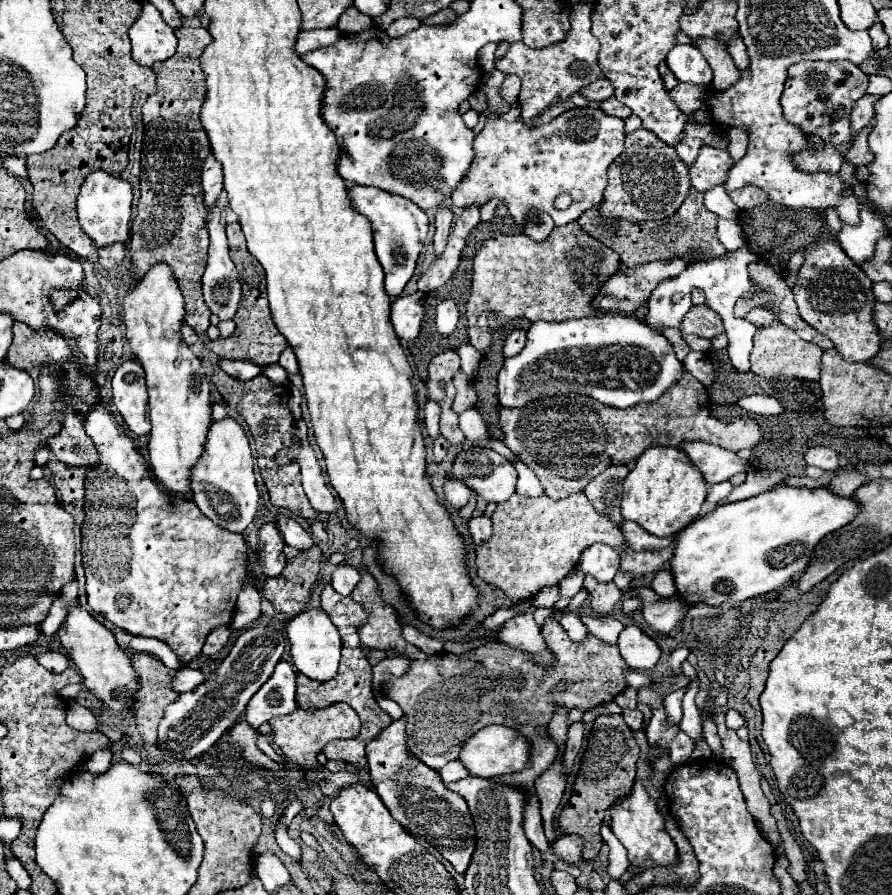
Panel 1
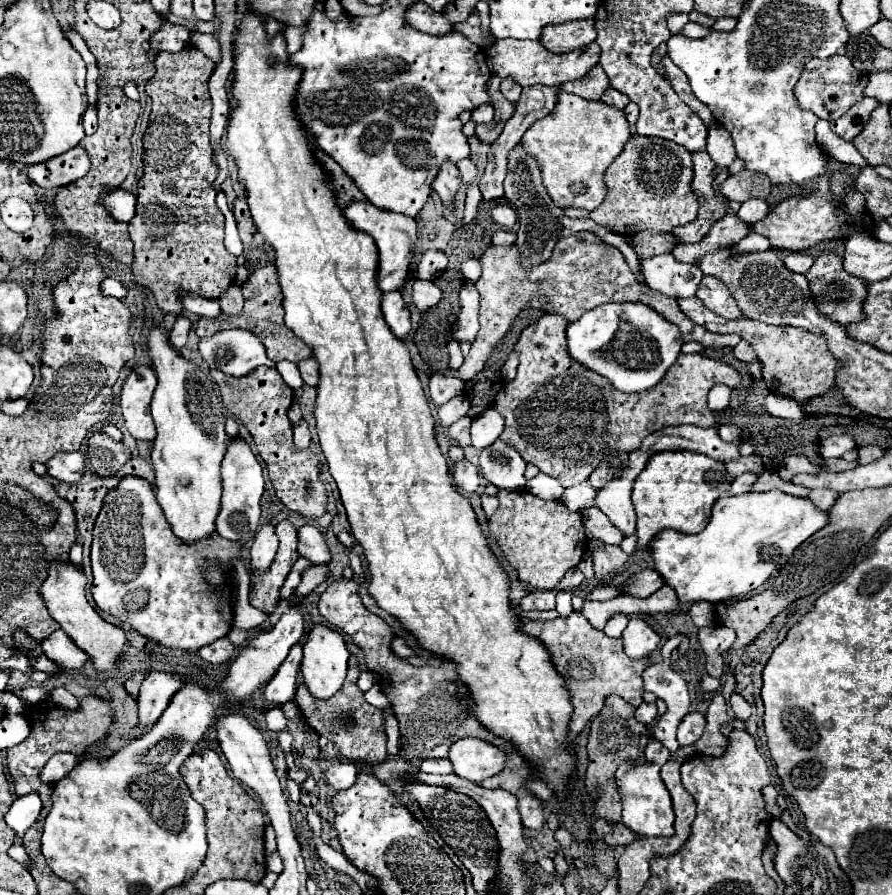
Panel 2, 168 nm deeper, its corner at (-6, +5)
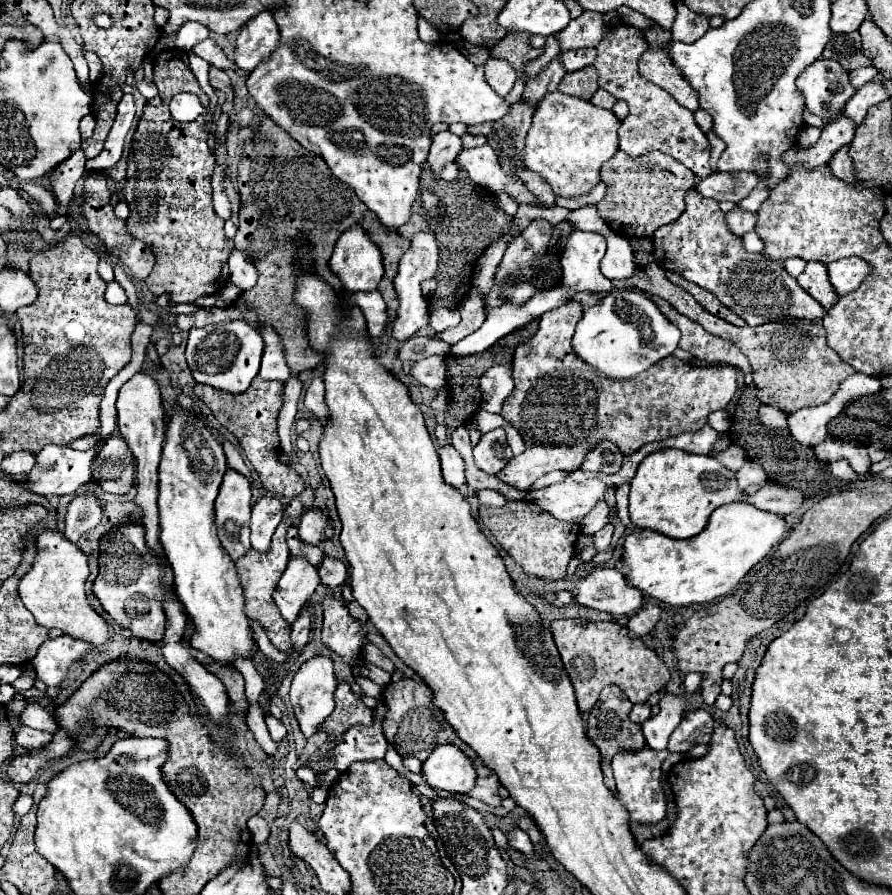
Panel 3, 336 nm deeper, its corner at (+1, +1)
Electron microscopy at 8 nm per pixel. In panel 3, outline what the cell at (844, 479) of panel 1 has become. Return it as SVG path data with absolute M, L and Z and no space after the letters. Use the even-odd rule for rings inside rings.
M667 447L647 455L641 461L637 475L631 481L629 515L635 527L667 533L671 539L689 539L705 529L709 515L723 503L751 503L757 509L785 515L803 505L803 495L797 489L785 489L775 483L761 487L753 495L747 495L737 487L735 473L721 465L715 457Z

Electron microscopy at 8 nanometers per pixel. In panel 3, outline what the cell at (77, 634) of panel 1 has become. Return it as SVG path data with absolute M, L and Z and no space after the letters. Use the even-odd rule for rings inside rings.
M43 529L35 539L35 547L37 555L33 565L19 579L19 597L23 605L33 613L39 625L47 629L61 629L63 633L93 645L103 645L107 641L107 623L93 609L85 593L85 581L89 577L87 555L59 529Z

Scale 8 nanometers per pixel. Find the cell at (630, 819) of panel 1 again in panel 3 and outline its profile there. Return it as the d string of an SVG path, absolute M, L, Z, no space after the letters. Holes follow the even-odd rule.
M643 747L639 751L623 751L613 757L613 775L617 781L617 799L627 807L629 819L635 823L659 823L665 819L665 795L659 785L661 763L667 759L669 751L655 751Z

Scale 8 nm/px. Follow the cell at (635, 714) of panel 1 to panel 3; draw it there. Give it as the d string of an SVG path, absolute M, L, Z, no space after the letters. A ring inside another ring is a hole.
M643 703L643 705L633 705L631 709L631 719L635 723L643 723L651 717L651 705L649 703Z

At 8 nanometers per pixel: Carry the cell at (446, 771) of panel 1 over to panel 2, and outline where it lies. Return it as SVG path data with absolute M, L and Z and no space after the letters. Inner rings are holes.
M424 759L424 761L420 761L420 769L424 773L440 773L440 775L452 773L450 759Z

